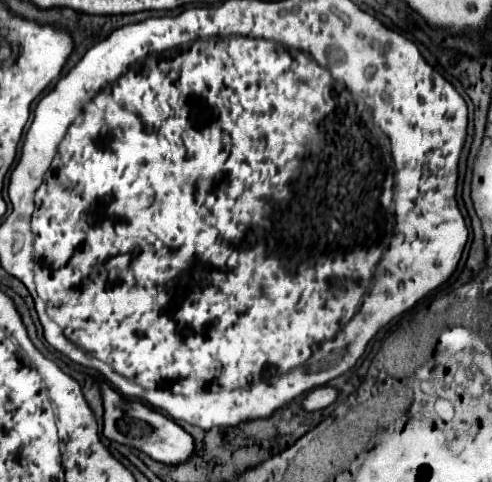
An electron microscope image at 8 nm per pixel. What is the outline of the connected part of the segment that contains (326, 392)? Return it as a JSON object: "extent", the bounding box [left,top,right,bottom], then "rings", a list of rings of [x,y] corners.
{"extent":[304,387,340,411],"rings":[[[318,387],[314,391],[308,393],[308,397],[304,399],[304,409],[306,411],[316,411],[316,409],[324,409],[328,405],[332,405],[338,399],[340,391],[334,387]]]}

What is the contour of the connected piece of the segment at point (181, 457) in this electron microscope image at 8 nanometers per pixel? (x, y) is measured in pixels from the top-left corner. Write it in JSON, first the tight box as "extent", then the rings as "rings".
{"extent":[102,383,194,465],"rings":[[[102,383],[102,395],[104,395],[104,437],[110,441],[118,441],[122,445],[136,447],[144,451],[154,461],[166,463],[166,465],[180,465],[190,461],[194,453],[194,437],[186,433],[180,425],[176,425],[172,419],[164,417],[160,411],[150,409],[148,405],[142,405],[140,401],[128,401],[124,395]]]}

